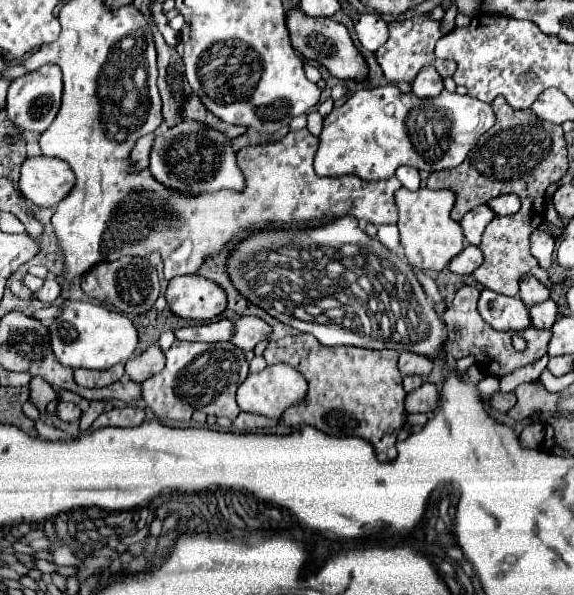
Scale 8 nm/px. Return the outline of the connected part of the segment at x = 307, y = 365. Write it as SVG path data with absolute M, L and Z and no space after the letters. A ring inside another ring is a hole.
M289 335L271 341L263 353L267 365L293 365L309 383L303 405L283 413L285 425L299 429L311 425L327 435L353 435L369 441L377 457L393 461L397 457L397 433L407 425L403 375L397 367L399 351L393 349L363 349L363 347L327 347L313 335Z

